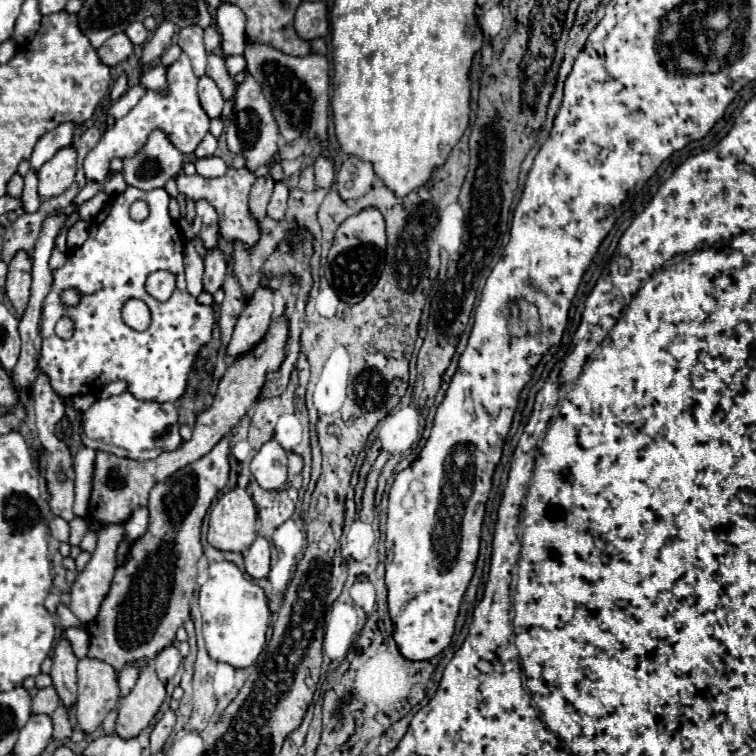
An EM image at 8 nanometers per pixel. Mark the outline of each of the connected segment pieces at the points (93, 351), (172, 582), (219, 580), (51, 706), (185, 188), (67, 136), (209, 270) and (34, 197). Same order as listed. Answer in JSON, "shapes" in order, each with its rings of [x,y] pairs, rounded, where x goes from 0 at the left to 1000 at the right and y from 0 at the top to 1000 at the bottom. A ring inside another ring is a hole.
{"shapes":[[[[169,246],[169,251],[164,257],[151,259],[140,278],[135,278],[135,283],[127,286],[124,291],[124,302],[119,299],[116,304],[116,317],[101,328],[98,333],[93,333],[87,349],[77,357],[71,357],[71,373],[69,373],[69,384],[58,397],[56,405],[56,426],[53,426],[53,442],[56,442],[56,468],[53,468],[53,489],[63,497],[69,516],[77,524],[103,524],[103,521],[130,521],[140,508],[151,505],[151,503],[167,503],[172,511],[172,519],[180,526],[190,526],[190,529],[204,529],[204,532],[233,532],[243,516],[246,516],[246,503],[249,503],[249,492],[257,484],[257,476],[265,466],[265,460],[270,455],[278,452],[280,447],[280,431],[283,431],[283,415],[280,415],[280,405],[267,405],[259,399],[259,394],[254,394],[246,384],[246,373],[243,373],[243,320],[241,320],[241,307],[235,302],[235,296],[225,288],[222,283],[222,257],[217,249],[212,251],[180,251],[177,246]],[[177,265],[193,265],[198,272],[198,286],[190,294],[177,294],[172,288],[172,270]],[[206,357],[222,357],[233,365],[233,384],[230,389],[220,397],[220,399],[209,399],[206,394],[201,394],[193,381],[190,373],[196,368],[196,362],[206,360]],[[87,381],[98,381],[108,389],[103,405],[85,405],[79,397],[82,384]],[[172,394],[185,394],[198,405],[201,413],[201,429],[196,437],[190,439],[177,439],[175,434],[169,434],[161,426],[161,405],[167,397]],[[82,418],[93,418],[98,423],[98,444],[93,450],[82,450],[74,444],[71,439],[71,429],[77,426],[77,421]]],[[[307,571],[296,577],[272,603],[265,608],[249,614],[246,619],[235,622],[228,632],[220,638],[212,638],[198,651],[198,696],[196,704],[183,712],[161,749],[156,749],[148,778],[138,796],[132,799],[130,815],[114,828],[119,841],[119,860],[116,870],[135,873],[146,878],[153,892],[164,886],[169,876],[196,870],[201,873],[212,860],[220,854],[228,854],[233,847],[235,831],[251,817],[251,794],[259,780],[259,762],[262,762],[262,741],[267,735],[267,720],[265,720],[265,698],[267,688],[272,683],[272,675],[278,672],[280,661],[288,656],[288,651],[302,638],[302,603],[304,603],[304,582]]],[[[283,743],[275,749],[275,767],[265,778],[265,810],[278,870],[312,884],[328,884],[339,876],[352,852],[357,807],[349,780],[328,767],[315,749],[307,743]]],[[[69,907],[56,910],[42,923],[42,944],[63,944],[63,947],[69,947],[69,942],[77,937],[77,931],[79,931],[79,923],[77,923],[74,913]]],[[[302,222],[299,230],[288,233],[288,235],[270,235],[265,230],[257,230],[257,233],[235,230],[233,241],[235,241],[235,251],[243,259],[249,259],[254,265],[275,265],[283,272],[283,278],[288,280],[288,299],[291,299],[291,310],[296,317],[320,320],[323,331],[331,331],[339,325],[347,307],[344,307],[341,291],[333,286],[333,280],[328,275],[328,257],[331,257],[333,243],[339,241],[339,233],[333,225]]],[[[93,161],[85,167],[77,167],[74,172],[58,177],[58,183],[53,183],[53,188],[48,190],[42,209],[40,209],[40,222],[45,228],[50,228],[56,222],[58,214],[63,214],[77,198],[87,196],[95,190],[95,183],[101,177],[101,167],[95,167]]],[[[286,328],[280,333],[275,333],[275,339],[270,341],[272,357],[270,357],[270,386],[283,389],[286,384],[291,384],[291,378],[296,376],[299,368],[299,344],[296,336]]],[[[37,228],[32,235],[32,254],[29,254],[29,275],[32,280],[48,280],[53,275],[53,259],[50,259],[50,235],[48,230]]]]}

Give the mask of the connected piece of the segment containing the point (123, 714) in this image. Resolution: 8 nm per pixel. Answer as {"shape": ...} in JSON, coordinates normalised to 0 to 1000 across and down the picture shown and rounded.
{"shape":[[[201,881],[188,884],[177,913],[159,926],[153,971],[164,979],[183,974],[204,952],[217,926],[220,926],[220,910],[206,897]]]}

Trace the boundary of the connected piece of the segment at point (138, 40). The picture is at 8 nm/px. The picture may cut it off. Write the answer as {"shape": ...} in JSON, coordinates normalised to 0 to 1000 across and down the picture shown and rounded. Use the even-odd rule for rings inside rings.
{"shape":[[[177,29],[177,32],[172,32],[172,34],[167,37],[164,45],[172,50],[179,61],[190,58],[196,50],[196,40],[190,37],[188,29]]]}

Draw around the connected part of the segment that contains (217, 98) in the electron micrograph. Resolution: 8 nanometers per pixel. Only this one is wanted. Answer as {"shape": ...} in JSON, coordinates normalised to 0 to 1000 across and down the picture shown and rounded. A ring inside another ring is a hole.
{"shape":[[[270,101],[262,108],[262,127],[265,127],[265,138],[270,143],[270,148],[275,151],[275,156],[288,156],[296,140],[296,130],[286,114],[286,108],[280,108],[280,103]]]}

